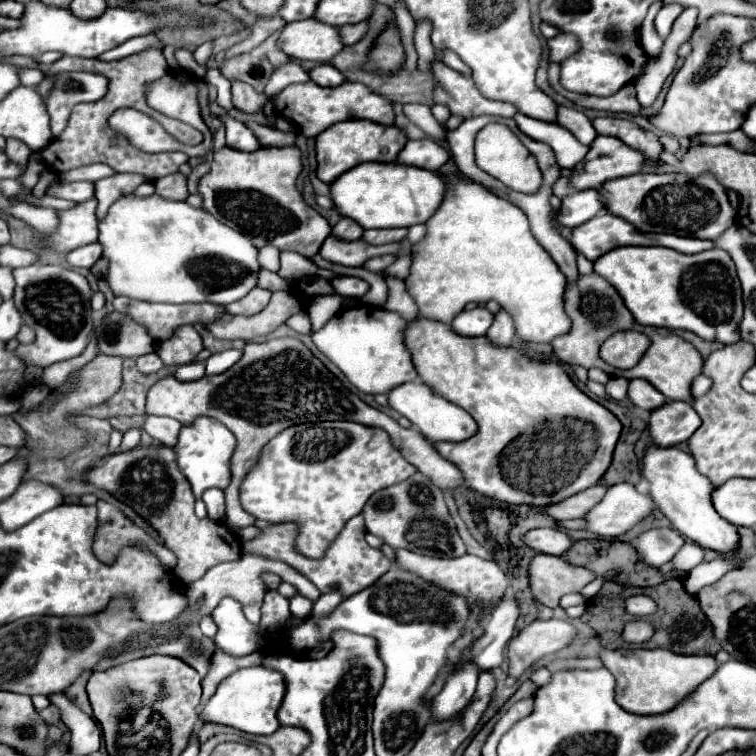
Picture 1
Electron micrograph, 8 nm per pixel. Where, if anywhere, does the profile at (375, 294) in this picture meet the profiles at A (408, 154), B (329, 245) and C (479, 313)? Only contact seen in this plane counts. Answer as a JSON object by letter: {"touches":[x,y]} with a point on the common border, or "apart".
{"A":"apart","B":{"touches":[337,263]},"C":"apart"}

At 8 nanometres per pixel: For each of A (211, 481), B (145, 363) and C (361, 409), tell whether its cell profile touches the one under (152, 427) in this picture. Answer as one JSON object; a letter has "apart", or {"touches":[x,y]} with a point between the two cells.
{"A":{"touches":[176,437]},"B":"apart","C":{"touches":[168,417]}}

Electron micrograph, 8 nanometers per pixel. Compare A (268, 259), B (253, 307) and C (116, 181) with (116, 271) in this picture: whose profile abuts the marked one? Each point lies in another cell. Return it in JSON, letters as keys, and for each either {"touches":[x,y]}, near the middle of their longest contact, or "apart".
{"A":{"touches":[257,259]},"B":{"touches":[242,298]},"C":{"touches":[113,203]}}

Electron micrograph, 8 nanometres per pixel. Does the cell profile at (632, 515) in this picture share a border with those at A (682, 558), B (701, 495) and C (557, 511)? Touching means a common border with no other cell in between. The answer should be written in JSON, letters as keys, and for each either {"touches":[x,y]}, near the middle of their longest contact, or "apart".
{"A":"apart","B":{"touches":[651,498]},"C":{"touches":[596,503]}}

